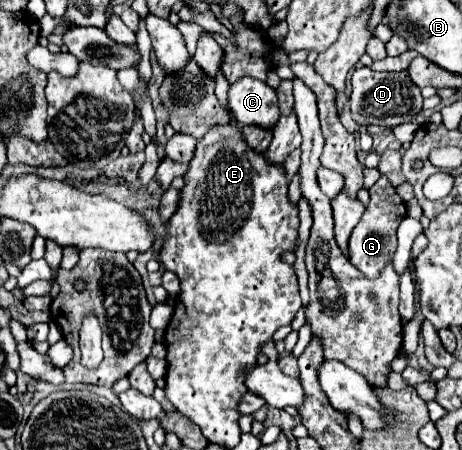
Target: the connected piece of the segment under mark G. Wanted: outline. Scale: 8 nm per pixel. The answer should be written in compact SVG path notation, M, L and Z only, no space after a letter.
M384 176L370 188L370 200L366 206L366 212L362 214L362 220L352 230L348 250L350 250L350 262L368 278L376 280L380 274L380 268L392 258L392 252L396 250L396 228L406 216L406 204L396 194L396 189Z

